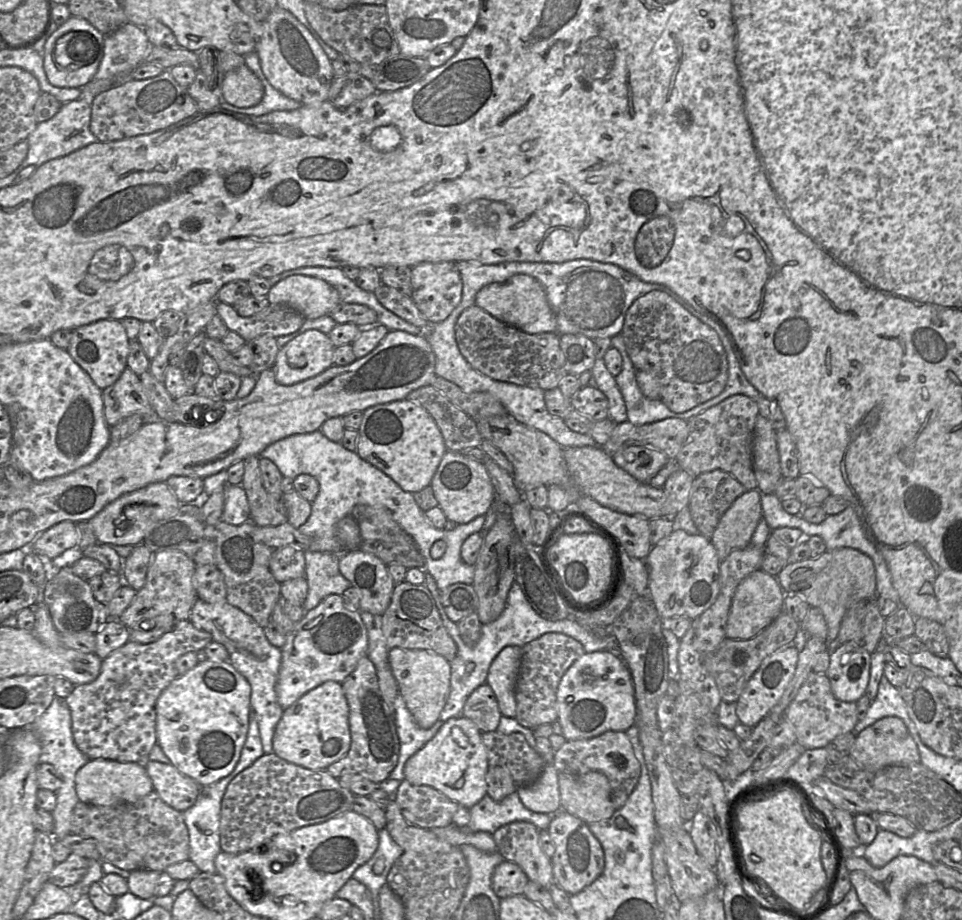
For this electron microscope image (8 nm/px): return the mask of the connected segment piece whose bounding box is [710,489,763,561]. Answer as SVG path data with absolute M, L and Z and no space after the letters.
M747 490L727 509L711 537L720 561L732 551L751 544L759 521L763 518L761 493Z

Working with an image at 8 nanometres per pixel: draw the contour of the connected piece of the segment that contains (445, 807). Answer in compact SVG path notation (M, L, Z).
M404 779L393 799L404 819L417 827L433 829L452 824L459 804L427 785L413 785Z

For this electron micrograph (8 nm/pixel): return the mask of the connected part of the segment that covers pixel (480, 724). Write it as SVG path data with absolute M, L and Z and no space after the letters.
M487 684L476 688L467 698L462 715L484 732L496 731L502 716L496 696Z

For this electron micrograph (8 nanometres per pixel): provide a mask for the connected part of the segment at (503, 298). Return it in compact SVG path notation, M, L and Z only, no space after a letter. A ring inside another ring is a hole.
M516 274L505 282L491 283L482 287L476 294L475 305L497 320L528 334L557 331L556 319L543 286L537 279L527 274Z

